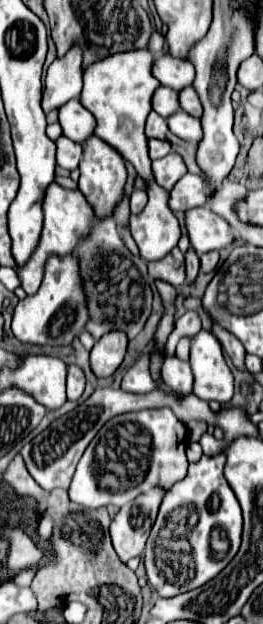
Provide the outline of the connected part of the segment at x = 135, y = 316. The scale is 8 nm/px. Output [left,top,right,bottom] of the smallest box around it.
[16,183,152,339]

